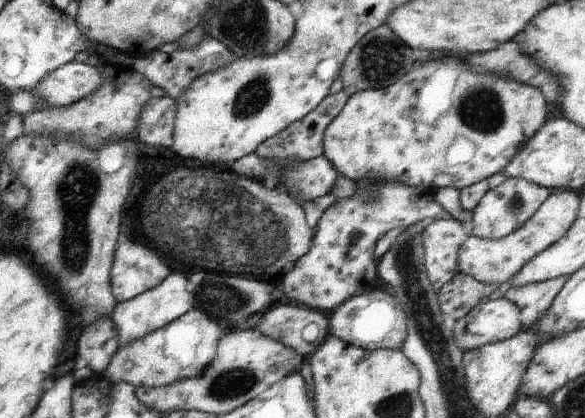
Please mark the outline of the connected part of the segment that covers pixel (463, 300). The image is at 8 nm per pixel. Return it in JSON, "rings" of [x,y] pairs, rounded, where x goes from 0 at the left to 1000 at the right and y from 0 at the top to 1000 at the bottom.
{"rings":[[[783,651],[747,694],[754,746],[774,766],[785,766],[826,713],[832,713],[850,684],[850,677],[827,677]]]}

